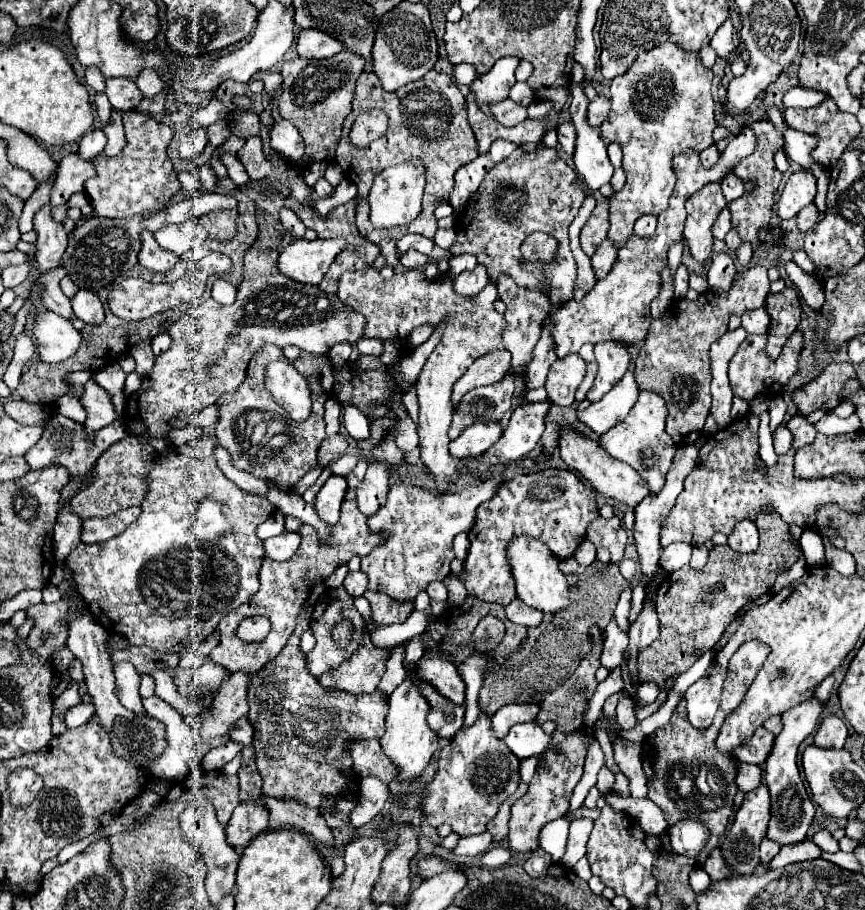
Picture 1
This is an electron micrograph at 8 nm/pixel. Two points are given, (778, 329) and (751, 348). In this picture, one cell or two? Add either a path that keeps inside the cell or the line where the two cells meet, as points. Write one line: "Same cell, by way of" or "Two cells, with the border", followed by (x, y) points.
Two cells, with the border (766, 335), (765, 352), (771, 360), (775, 361), (781, 355), (789, 338), (799, 330)

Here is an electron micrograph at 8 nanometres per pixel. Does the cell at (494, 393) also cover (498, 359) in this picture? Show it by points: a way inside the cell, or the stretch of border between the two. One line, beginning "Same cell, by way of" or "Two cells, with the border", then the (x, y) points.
Two cells, with the border (456, 407), (458, 407), (461, 398), (469, 390), (499, 382), (501, 378), (510, 373)

